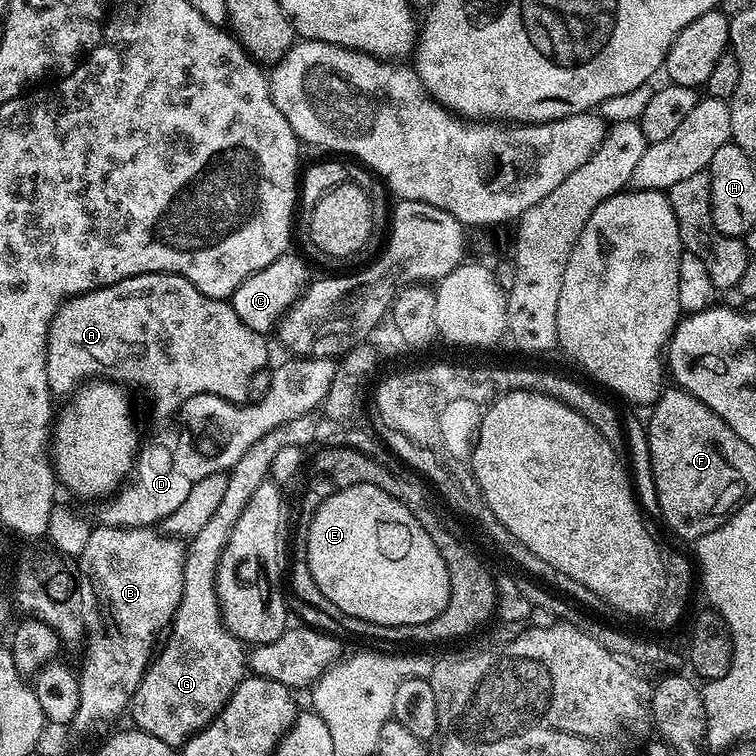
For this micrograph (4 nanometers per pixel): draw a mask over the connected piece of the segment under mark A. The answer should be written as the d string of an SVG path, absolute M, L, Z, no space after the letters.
M151 272L150 274L138 274L126 278L122 282L114 282L110 286L102 286L98 290L84 292L81 296L70 296L65 299L60 308L52 315L52 321L48 327L48 353L46 354L46 378L48 389L53 394L70 394L76 390L87 378L107 378L112 382L125 382L130 384L142 384L148 388L150 395L156 399L156 408L160 412L179 413L180 407L186 402L186 398L194 398L198 394L214 394L218 398L228 400L231 404L243 404L248 400L250 390L250 378L258 370L268 368L268 344L265 333L250 330L238 314L234 314L231 303L228 300L215 300L202 290L198 290L186 278L175 276L169 272Z

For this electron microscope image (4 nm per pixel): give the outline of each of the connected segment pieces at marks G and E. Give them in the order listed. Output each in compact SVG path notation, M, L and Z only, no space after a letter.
M312 414L294 418L294 422L282 422L282 426L274 426L270 434L262 434L262 438L258 438L258 442L254 442L254 446L250 446L250 450L246 450L246 454L242 454L242 458L238 458L238 462L228 469L228 481L221 504L206 521L206 526L202 526L202 530L198 530L198 534L187 541L182 602L162 647L144 671L130 705L131 723L146 734L154 734L154 738L162 738L162 742L174 749L183 746L191 736L197 736L218 716L234 690L244 681L246 648L237 636L231 636L220 618L220 603L216 598L217 564L230 530L246 508L246 502L254 490L258 490L258 486L269 479L268 470L274 454L286 446L298 446L304 450L307 444L314 443L316 418Z
M369 484L336 488L331 496L325 498L322 506L318 506L314 518L306 527L308 529L308 569L318 590L322 590L322 594L326 594L326 598L330 598L330 602L334 602L334 606L338 606L341 616L362 618L366 622L378 626L418 626L438 618L442 614L442 610L446 610L451 594L450 570L446 570L446 562L442 558L438 546L434 546L434 538L430 538L430 534L426 534L426 530L422 530L418 518L414 518L414 514L410 514L407 506L388 488L379 488Z

